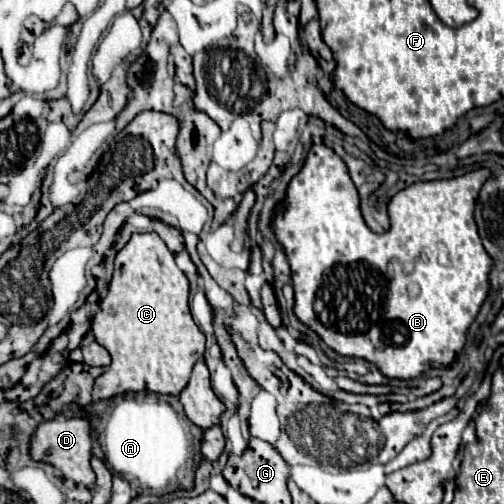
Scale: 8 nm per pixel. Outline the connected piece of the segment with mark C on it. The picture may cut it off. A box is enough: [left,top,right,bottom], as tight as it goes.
[92,234,204,402]

